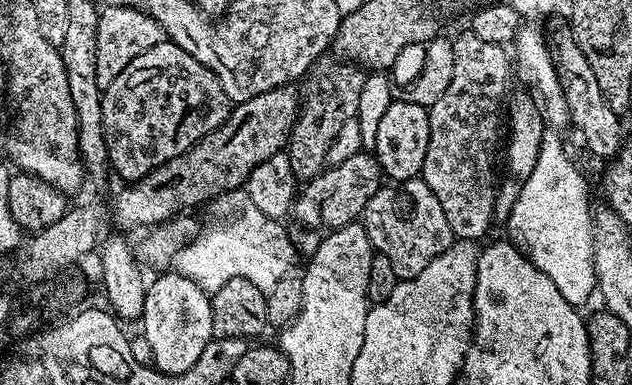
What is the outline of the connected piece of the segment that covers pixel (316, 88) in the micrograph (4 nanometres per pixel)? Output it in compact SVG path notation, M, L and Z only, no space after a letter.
M338 56L318 58L307 71L301 82L299 115L285 147L292 175L296 179L310 180L323 173L327 166L329 144L337 140L337 132L341 132L345 120L358 115L361 88L365 88L366 79L367 74L354 62Z

